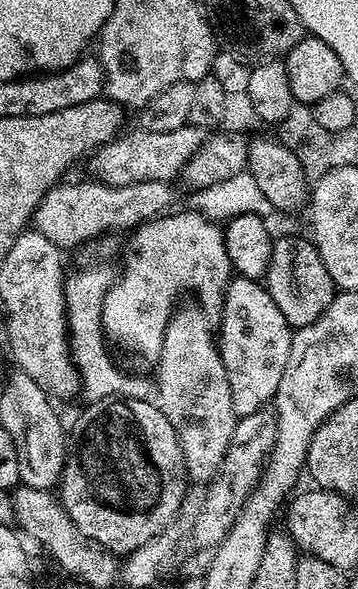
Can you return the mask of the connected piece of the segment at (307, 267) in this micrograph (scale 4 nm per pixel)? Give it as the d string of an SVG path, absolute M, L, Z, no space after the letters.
M278 236L274 240L271 263L265 272L263 284L269 290L271 299L275 299L275 307L283 311L283 319L287 319L294 330L315 323L339 292L323 264L323 259L319 259L319 251L308 236Z

